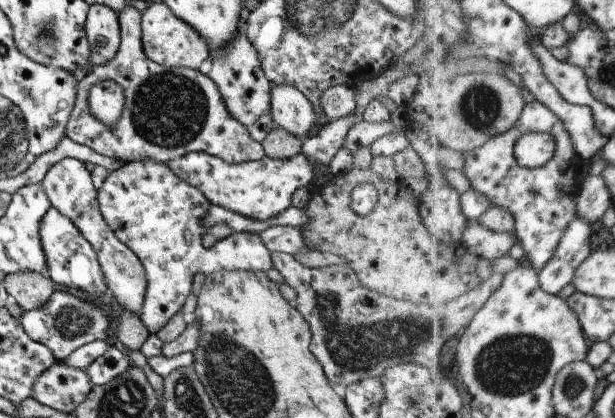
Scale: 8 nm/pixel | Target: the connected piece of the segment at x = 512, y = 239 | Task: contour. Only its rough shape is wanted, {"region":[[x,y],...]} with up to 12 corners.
{"region":[[479,222],[463,244],[491,261],[508,256],[519,242],[514,234],[495,232]]}

